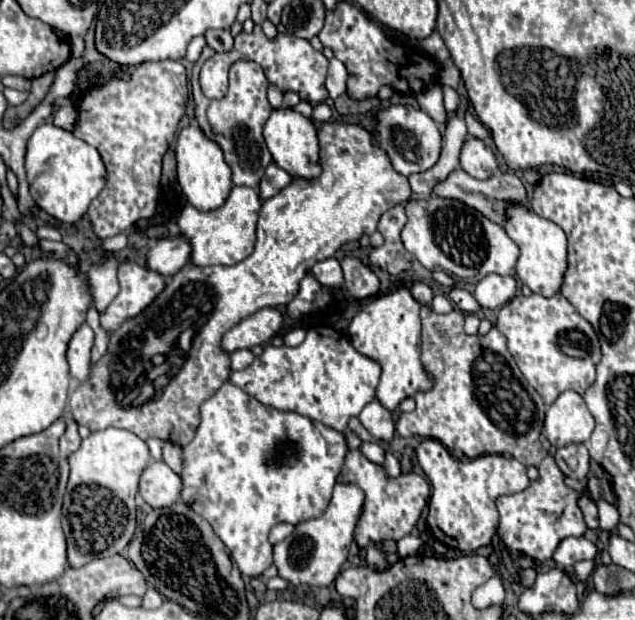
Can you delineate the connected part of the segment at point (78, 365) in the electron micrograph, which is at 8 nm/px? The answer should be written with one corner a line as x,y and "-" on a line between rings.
83,323
69,341
67,361
71,367
71,377
85,383
89,379
89,353
93,347
93,329

